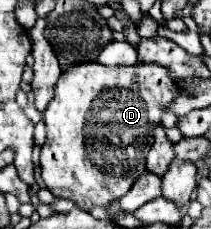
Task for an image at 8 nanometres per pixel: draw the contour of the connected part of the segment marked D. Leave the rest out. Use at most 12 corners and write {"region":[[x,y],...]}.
{"region":[[156,64],[66,68],[46,188],[86,212],[146,172],[178,92]]}

